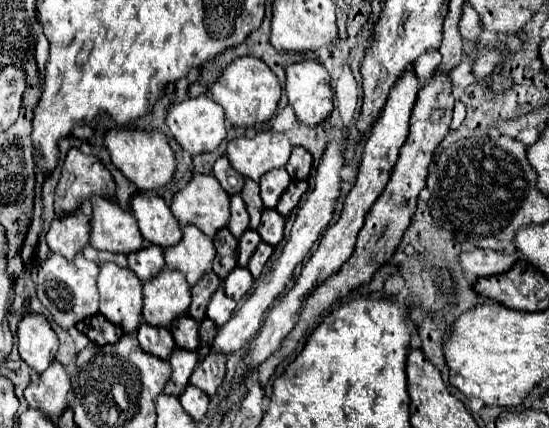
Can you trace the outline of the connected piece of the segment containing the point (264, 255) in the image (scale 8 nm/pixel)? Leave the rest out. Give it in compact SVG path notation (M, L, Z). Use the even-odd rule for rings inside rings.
M261 242L261 244L257 246L257 250L255 250L255 254L251 256L249 266L247 266L249 272L253 274L253 278L259 278L259 276L261 276L261 272L263 272L263 268L265 268L265 264L269 262L271 254L273 254L273 246L271 246L271 244Z

